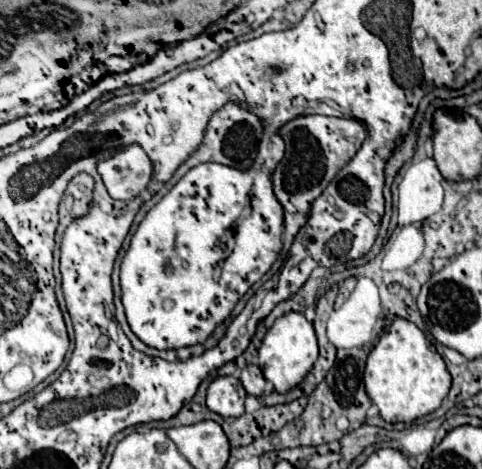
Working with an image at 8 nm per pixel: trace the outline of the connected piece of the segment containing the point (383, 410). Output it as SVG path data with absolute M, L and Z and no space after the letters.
M396 318L368 354L364 368L366 394L386 422L412 422L434 412L450 390L450 374L426 334L406 318Z

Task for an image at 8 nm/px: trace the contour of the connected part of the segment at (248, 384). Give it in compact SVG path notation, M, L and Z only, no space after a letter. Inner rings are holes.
M248 364L240 374L240 382L246 388L246 392L254 394L254 396L260 396L264 392L264 386L266 386L264 374L262 374L258 364Z

